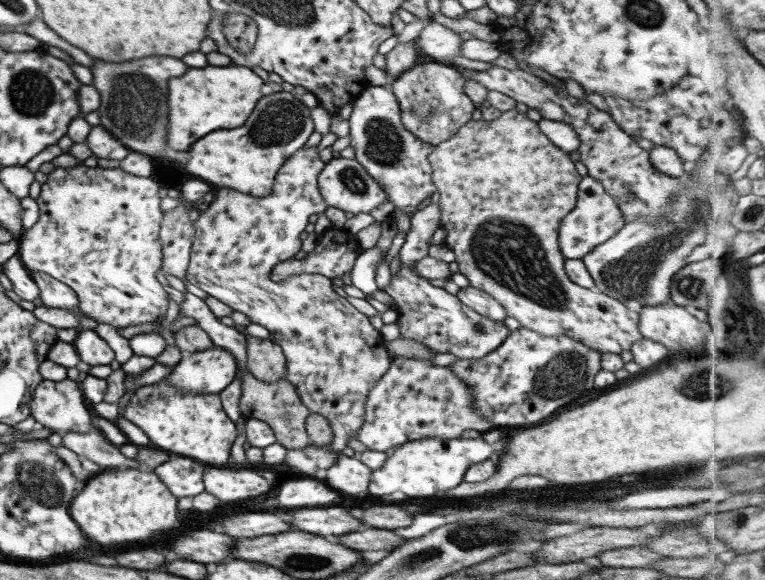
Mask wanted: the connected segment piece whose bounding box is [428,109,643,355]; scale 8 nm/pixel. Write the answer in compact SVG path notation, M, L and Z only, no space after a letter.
M516 109L502 112L500 118L492 120L492 122L486 122L483 119L466 122L454 136L436 145L434 150L428 155L428 160L433 168L432 182L439 194L438 203L441 212L441 226L446 231L444 245L454 252L455 261L459 266L459 273L466 276L470 281L470 286L483 290L491 297L494 297L506 309L507 316L516 318L521 327L533 330L535 333L540 333L544 336L570 336L570 338L580 341L583 345L589 346L594 350L599 350L601 353L613 352L619 355L624 350L630 350L634 342L641 340L643 336L638 328L638 313L628 309L622 301L585 289L568 278L565 271L566 258L559 247L559 228L562 219L576 204L578 185L582 181L582 176L574 167L569 153L552 144L552 141L540 130L538 123L530 120L526 113L522 114Z

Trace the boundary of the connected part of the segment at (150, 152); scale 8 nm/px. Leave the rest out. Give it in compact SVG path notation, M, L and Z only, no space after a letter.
M142 58L132 62L102 62L94 60L90 71L94 75L94 86L101 96L101 106L97 109L102 125L110 134L127 146L151 158L165 154L166 128L168 128L168 80L182 76L186 64L178 58Z

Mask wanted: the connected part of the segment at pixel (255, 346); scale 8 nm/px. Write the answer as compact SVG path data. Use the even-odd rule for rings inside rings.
M234 325L245 336L247 348L247 366L250 374L262 382L278 382L286 375L287 360L283 348L270 339L250 337L244 332L244 326Z

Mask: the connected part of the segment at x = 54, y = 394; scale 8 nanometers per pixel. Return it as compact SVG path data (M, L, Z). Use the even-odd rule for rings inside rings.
M68 378L60 382L43 380L36 387L35 393L32 394L30 408L31 416L35 418L35 422L38 422L42 427L52 429L54 433L61 435L67 432L85 433L94 429L92 425L94 413L77 380L73 381Z

